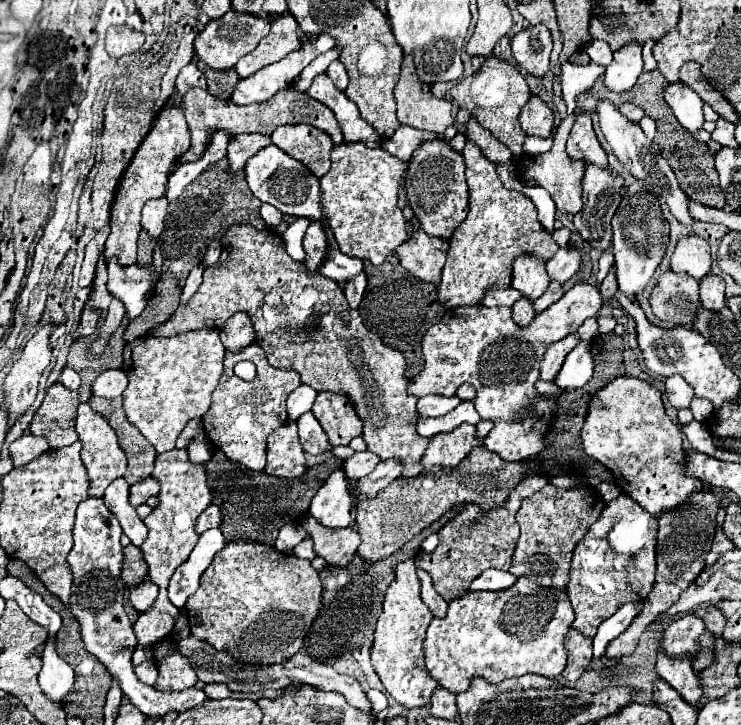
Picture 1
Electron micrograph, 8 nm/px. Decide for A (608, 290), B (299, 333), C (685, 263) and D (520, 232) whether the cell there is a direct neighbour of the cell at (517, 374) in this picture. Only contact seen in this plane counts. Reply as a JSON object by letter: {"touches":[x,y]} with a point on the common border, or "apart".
{"A":{"touches":[600,294]},"B":{"touches":[409,391]},"C":"apart","D":{"touches":[463,306]}}

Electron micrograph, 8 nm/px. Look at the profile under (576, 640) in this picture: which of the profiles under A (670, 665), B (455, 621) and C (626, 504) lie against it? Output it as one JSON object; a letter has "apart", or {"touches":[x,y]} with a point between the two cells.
{"A":"apart","B":{"touches":[565,650]},"C":{"touches":[581,632]}}

